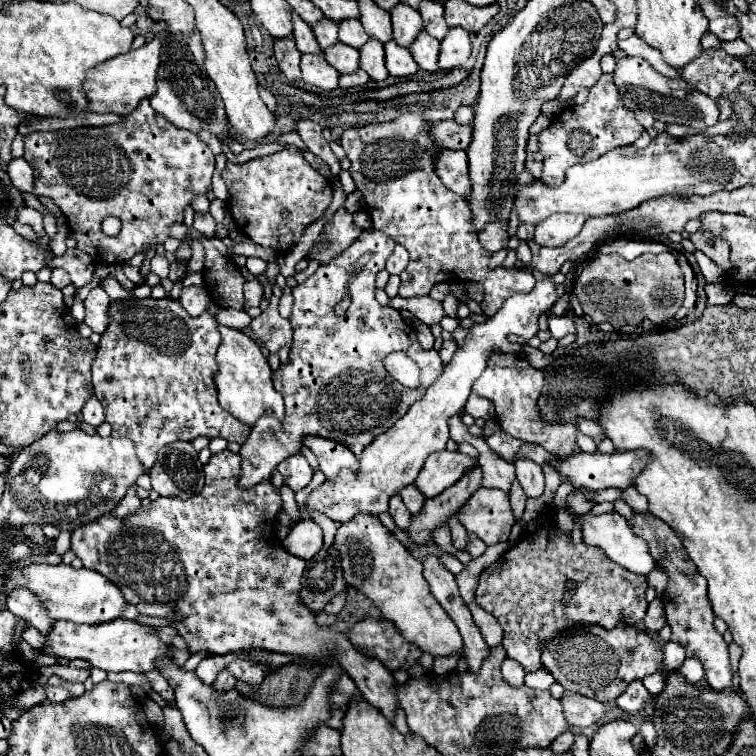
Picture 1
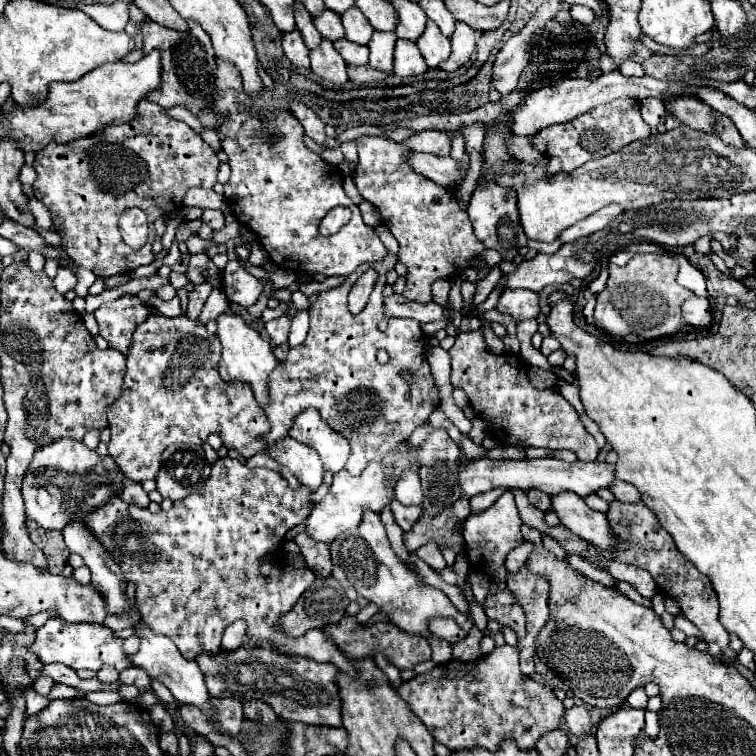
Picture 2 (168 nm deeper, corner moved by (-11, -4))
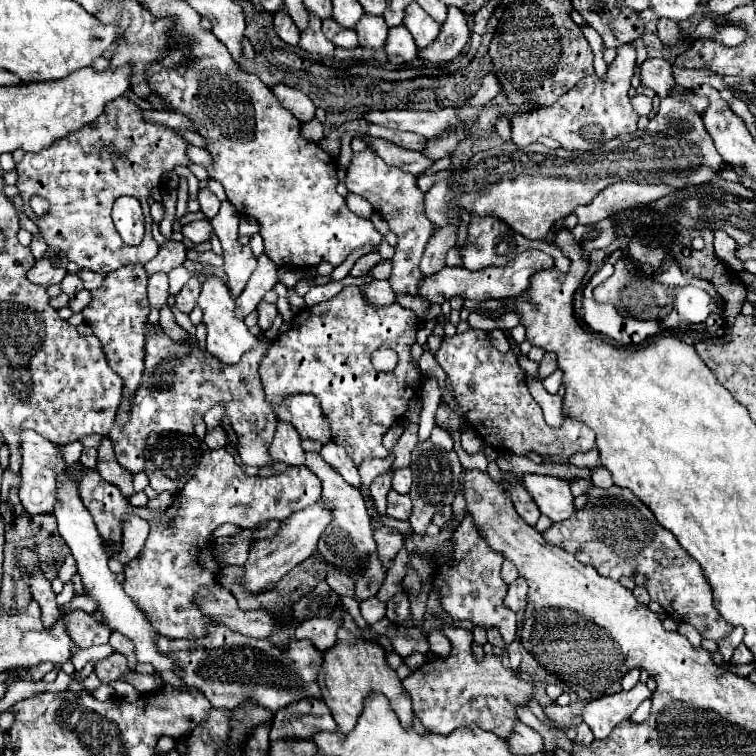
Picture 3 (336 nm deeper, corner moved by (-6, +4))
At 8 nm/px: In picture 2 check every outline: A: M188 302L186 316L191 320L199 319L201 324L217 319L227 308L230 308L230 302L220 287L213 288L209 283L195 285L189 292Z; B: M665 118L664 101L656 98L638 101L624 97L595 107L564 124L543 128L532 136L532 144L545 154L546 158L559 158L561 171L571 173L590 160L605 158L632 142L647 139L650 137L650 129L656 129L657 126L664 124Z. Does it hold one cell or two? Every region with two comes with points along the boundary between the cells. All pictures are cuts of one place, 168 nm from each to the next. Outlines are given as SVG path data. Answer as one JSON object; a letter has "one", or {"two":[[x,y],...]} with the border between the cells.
{"A":{"two":[[213,288],[206,297],[198,318]]},"B":{"two":[[640,101],[640,115],[650,128]]}}

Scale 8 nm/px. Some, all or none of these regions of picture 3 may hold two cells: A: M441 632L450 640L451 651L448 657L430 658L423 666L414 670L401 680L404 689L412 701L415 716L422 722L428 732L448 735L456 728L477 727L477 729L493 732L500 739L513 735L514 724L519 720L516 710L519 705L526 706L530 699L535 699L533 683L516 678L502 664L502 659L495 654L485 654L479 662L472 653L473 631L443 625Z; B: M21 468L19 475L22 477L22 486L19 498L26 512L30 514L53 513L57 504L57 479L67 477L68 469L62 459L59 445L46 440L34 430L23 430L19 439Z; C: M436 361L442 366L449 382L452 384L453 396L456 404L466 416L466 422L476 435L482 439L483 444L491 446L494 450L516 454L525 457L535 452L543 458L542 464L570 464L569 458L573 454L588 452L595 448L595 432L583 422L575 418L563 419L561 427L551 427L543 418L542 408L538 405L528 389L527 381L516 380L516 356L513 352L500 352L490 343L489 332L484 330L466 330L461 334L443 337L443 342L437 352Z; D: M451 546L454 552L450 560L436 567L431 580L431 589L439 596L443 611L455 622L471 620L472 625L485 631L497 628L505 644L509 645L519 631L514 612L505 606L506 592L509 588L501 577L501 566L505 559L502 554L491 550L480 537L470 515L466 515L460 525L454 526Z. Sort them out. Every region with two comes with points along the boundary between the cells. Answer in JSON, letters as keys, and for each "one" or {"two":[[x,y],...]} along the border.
{"A":"one","B":"one","C":"one","D":"one"}

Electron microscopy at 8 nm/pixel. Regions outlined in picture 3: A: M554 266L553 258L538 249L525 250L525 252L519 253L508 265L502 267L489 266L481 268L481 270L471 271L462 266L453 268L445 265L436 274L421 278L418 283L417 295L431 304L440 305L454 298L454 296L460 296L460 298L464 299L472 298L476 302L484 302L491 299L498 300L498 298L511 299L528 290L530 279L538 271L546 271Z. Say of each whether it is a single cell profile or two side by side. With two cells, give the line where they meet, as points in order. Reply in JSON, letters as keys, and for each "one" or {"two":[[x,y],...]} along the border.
{"A":"one"}

